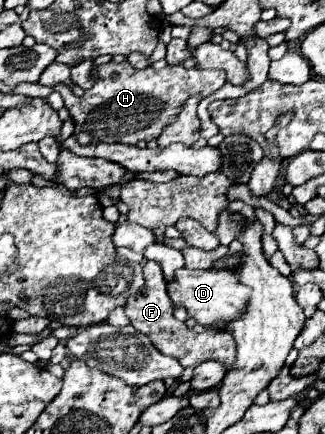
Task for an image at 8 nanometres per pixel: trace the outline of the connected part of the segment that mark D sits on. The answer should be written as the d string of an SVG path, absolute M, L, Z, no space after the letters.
M184 267L174 273L174 279L166 283L166 289L172 299L174 309L184 307L186 313L200 325L210 325L216 319L224 319L224 321L236 319L244 311L246 301L250 297L250 287L242 285L238 277L228 269L226 271L214 271L214 269L190 271Z

